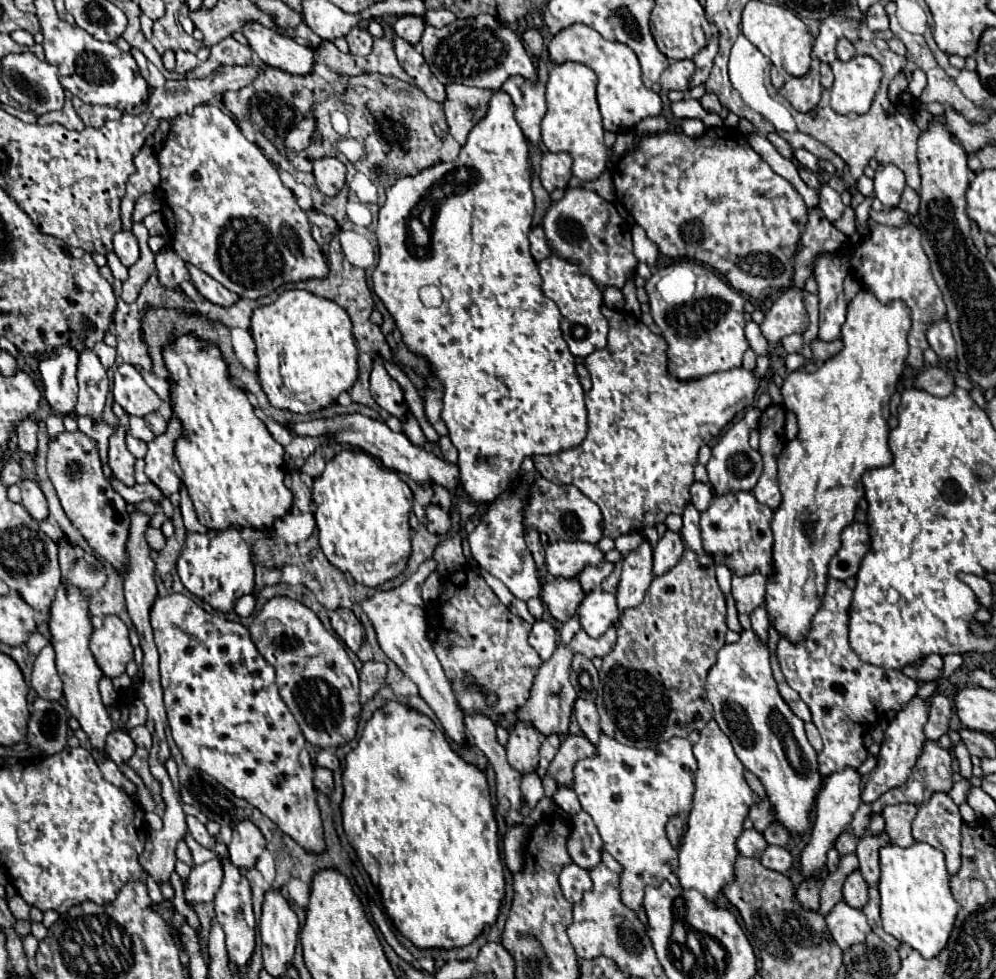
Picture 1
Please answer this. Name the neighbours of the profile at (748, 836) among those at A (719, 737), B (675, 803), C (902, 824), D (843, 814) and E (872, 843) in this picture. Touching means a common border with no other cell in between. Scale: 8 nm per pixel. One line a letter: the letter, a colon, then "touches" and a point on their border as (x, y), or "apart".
A: touches (736, 841)
B: apart
C: apart
D: apart
E: apart

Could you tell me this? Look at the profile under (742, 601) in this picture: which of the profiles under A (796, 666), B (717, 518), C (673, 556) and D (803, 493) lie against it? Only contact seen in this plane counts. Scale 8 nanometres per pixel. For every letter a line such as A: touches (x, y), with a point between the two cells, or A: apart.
A: apart
B: touches (750, 573)
C: apart
D: touches (765, 591)

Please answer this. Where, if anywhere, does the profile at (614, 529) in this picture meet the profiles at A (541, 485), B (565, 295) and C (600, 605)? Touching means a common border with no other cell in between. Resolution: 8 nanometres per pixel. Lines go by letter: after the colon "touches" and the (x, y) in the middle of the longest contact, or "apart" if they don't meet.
A: touches (582, 492)
B: touches (607, 334)
C: apart

